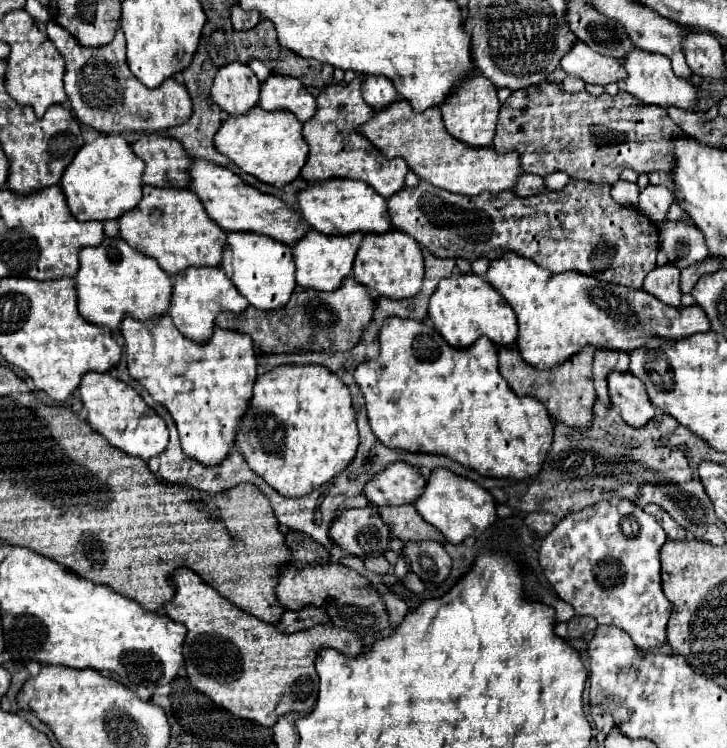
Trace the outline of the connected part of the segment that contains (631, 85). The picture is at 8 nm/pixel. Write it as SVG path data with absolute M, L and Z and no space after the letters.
M634 48L634 52L630 52L630 56L626 56L626 60L624 60L624 68L628 72L628 78L618 82L620 90L630 92L632 96L642 100L644 104L656 104L656 106L664 106L664 108L678 106L678 108L686 108L686 110L690 110L694 106L696 90L688 80L682 80L672 72L670 58Z

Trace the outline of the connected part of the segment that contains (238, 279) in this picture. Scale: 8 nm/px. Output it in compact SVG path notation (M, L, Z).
M226 232L226 248L222 250L220 266L248 304L258 310L278 310L286 306L292 290L296 288L292 250L288 244L270 240L270 236L254 232Z

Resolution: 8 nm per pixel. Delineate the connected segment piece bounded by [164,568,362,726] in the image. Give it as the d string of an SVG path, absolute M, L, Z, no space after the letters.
M178 568L172 580L176 592L174 598L164 604L164 614L172 620L182 622L188 630L184 640L184 668L188 672L188 680L214 704L226 708L238 718L254 720L262 726L272 726L282 714L310 712L318 700L318 676L314 670L318 650L334 648L338 652L344 652L346 656L358 656L362 650L362 640L354 632L336 628L332 624L320 624L292 634L280 632L274 624L266 624L236 608L230 600L222 598L212 586L208 586L196 572L188 568Z

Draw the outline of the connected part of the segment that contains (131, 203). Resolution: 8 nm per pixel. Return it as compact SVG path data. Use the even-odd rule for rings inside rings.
M102 134L94 142L84 144L76 152L74 160L68 164L68 168L62 174L60 188L62 188L62 192L64 192L64 196L68 200L68 208L74 214L76 220L80 220L80 222L88 222L88 220L100 220L100 222L116 220L120 214L124 214L126 210L132 210L138 204L138 200L142 196L142 178L140 178L142 172L144 172L142 160L132 152L130 144L122 136L112 136L112 134L104 136Z

